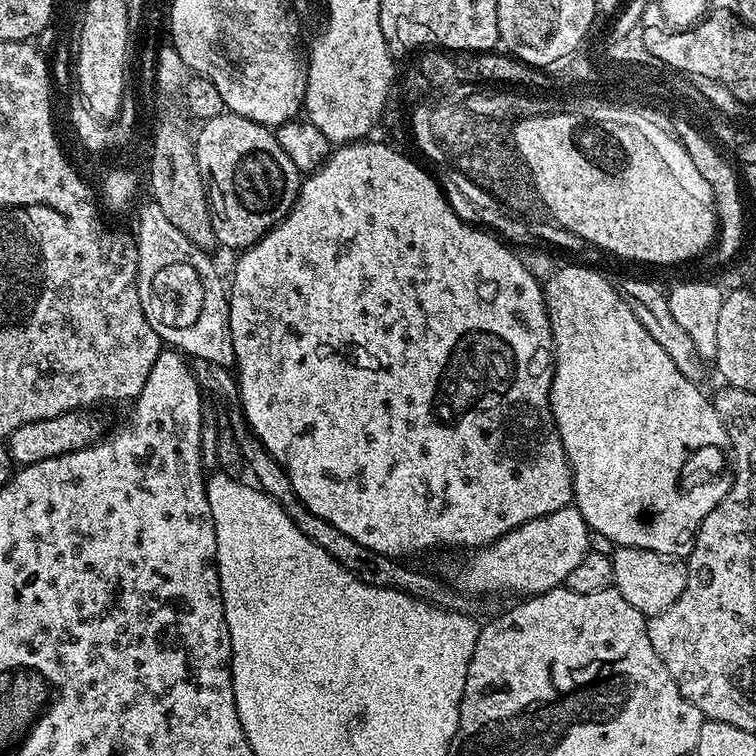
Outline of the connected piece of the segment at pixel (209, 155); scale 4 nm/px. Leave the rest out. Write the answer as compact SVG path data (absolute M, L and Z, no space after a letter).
M226 110L218 118L203 121L199 128L200 133L194 136L196 158L205 186L205 198L208 200L216 243L220 248L249 248L259 242L292 208L300 194L302 173L296 169L294 162L290 162L290 158L286 158L286 150L278 146L275 131L269 125L259 124Z

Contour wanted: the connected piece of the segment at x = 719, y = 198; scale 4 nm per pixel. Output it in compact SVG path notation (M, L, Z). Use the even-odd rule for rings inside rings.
M677 119L674 124L674 135L686 150L686 154L690 154L690 162L694 162L698 174L702 174L702 178L706 178L707 184L710 185L710 194L714 194L716 203L716 238L713 240L711 248L704 253L702 263L708 268L723 269L741 255L746 244L746 239L744 240L745 193L742 191L741 177L738 175L737 169L736 172L732 169L731 162L690 121Z

